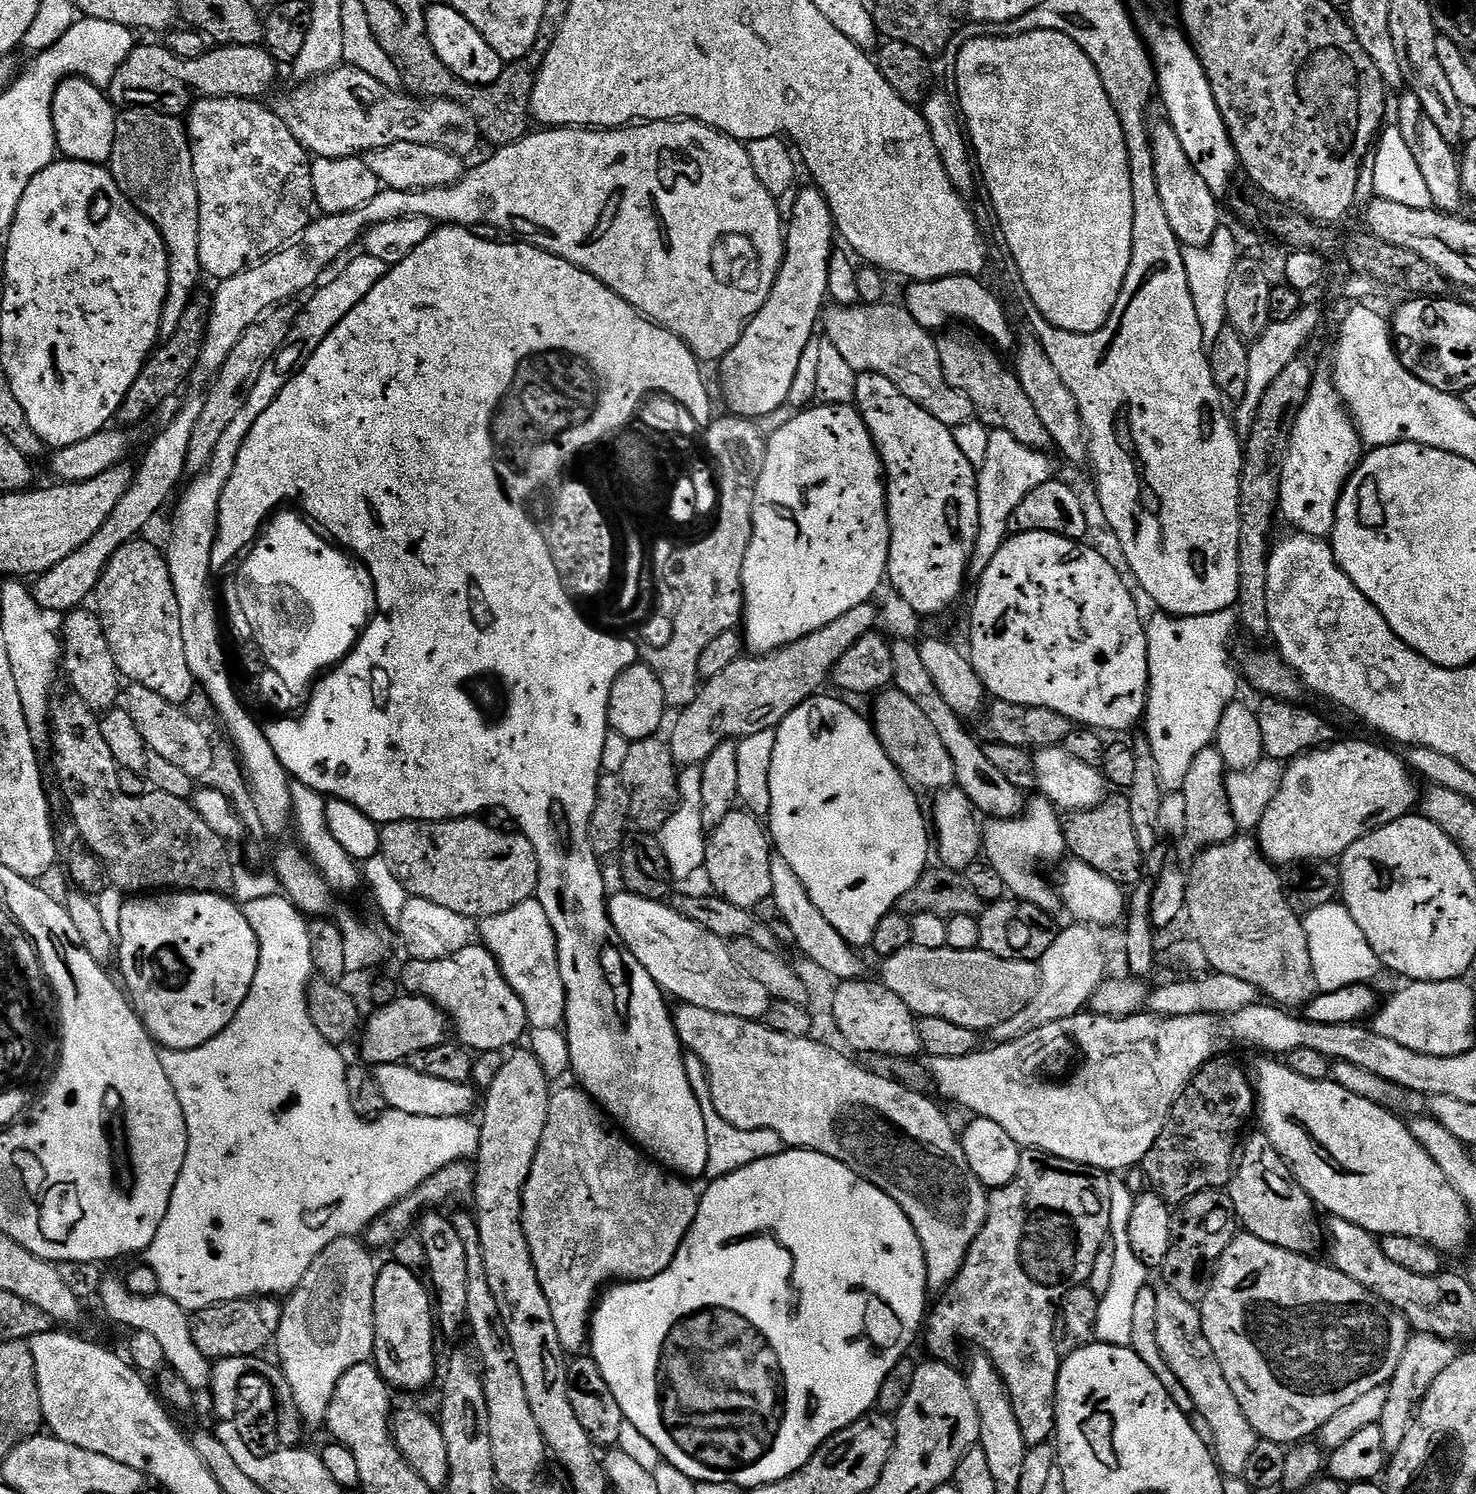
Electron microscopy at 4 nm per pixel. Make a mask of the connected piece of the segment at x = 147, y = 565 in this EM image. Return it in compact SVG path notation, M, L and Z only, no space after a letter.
M145 538L122 547L109 560L98 587L98 615L108 635L110 650L125 681L154 690L166 702L184 706L198 687L190 662L186 662L186 642L182 638L182 610L170 578L162 548Z

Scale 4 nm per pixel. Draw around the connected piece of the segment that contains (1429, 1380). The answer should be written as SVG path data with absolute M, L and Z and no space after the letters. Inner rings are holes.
M1412 1334L1408 1337L1408 1345L1402 1354L1402 1362L1398 1362L1398 1370L1390 1381L1388 1388L1389 1401L1382 1412L1379 1426L1382 1436L1386 1438L1386 1446L1389 1453L1397 1452L1406 1438L1406 1434L1411 1432L1414 1417L1417 1415L1420 1403L1440 1374L1458 1355L1457 1345L1451 1340L1443 1340L1437 1336L1421 1336Z

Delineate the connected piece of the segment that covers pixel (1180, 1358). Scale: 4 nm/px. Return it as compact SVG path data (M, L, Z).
M1165 1286L1157 1291L1157 1300L1158 1345L1165 1362L1194 1398L1196 1412L1206 1418L1207 1431L1212 1431L1210 1444L1221 1473L1225 1477L1243 1477L1258 1437L1246 1414L1242 1414L1242 1406L1238 1406L1238 1398L1234 1398L1234 1390L1230 1390L1230 1382L1226 1382L1226 1374L1222 1374L1222 1366L1206 1340L1200 1309Z

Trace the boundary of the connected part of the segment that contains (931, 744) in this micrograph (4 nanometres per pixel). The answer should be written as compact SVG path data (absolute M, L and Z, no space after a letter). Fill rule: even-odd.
M885 690L875 697L876 709L870 715L871 723L876 730L880 744L886 750L894 766L900 771L909 784L917 789L929 788L932 794L956 784L956 766L950 756L950 750L938 736L938 730L922 714L918 702L898 690Z

